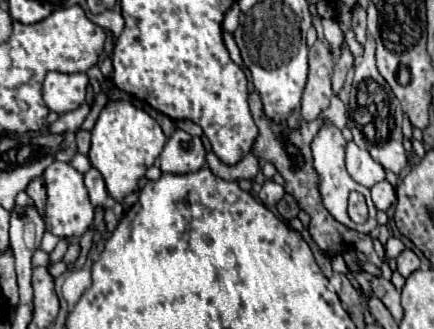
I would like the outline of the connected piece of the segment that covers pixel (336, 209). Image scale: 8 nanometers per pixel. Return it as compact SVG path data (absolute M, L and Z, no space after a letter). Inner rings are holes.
M324 122L324 126L318 130L316 138L312 140L314 170L316 170L318 176L320 176L322 200L324 200L324 204L326 204L326 210L328 210L338 222L342 222L344 226L348 226L348 228L352 228L352 230L358 230L358 232L368 234L368 232L372 232L372 230L378 226L378 222L376 222L376 208L374 208L372 200L370 200L370 190L364 188L364 186L360 186L358 182L354 182L354 180L350 178L350 174L346 172L346 166L344 166L344 152L346 152L346 140L344 140L342 132L340 132L332 122ZM350 190L358 190L358 192L362 192L362 194L366 196L370 216L368 216L368 220L366 220L364 224L354 224L354 222L348 218L346 206L348 206L348 192L350 192Z

